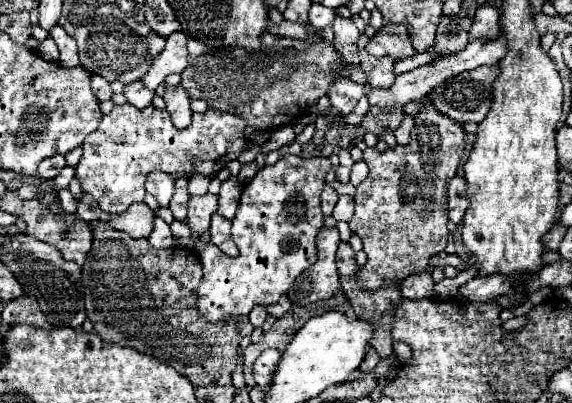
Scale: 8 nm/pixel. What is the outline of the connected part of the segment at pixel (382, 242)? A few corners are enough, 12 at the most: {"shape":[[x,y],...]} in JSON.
{"shape":[[423,100],[411,142],[365,148],[349,226],[365,290],[447,244],[463,124]]}

